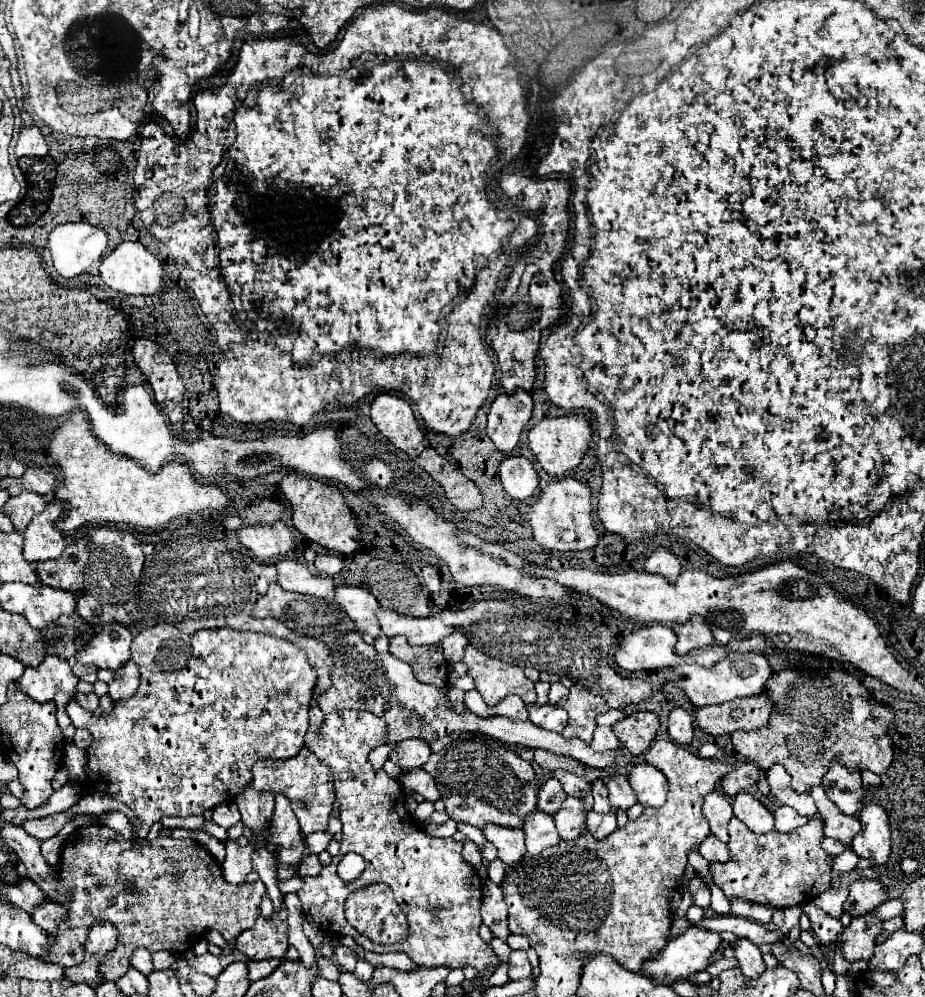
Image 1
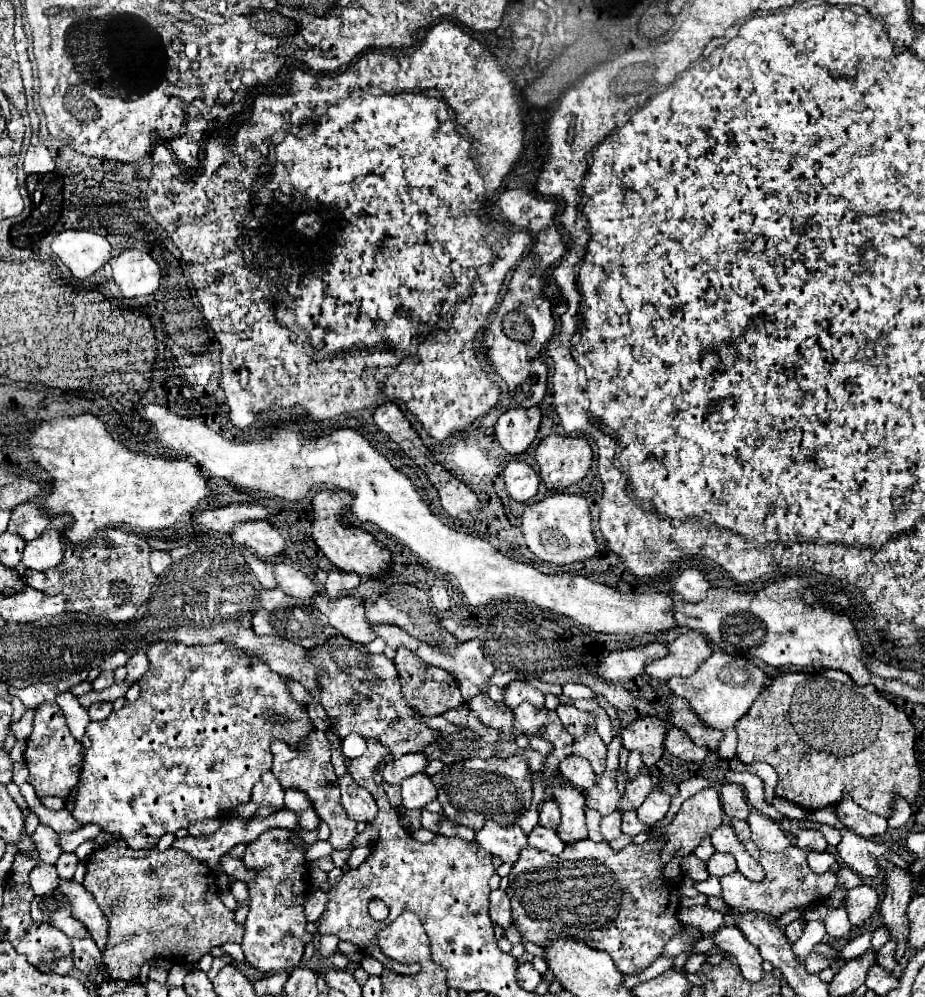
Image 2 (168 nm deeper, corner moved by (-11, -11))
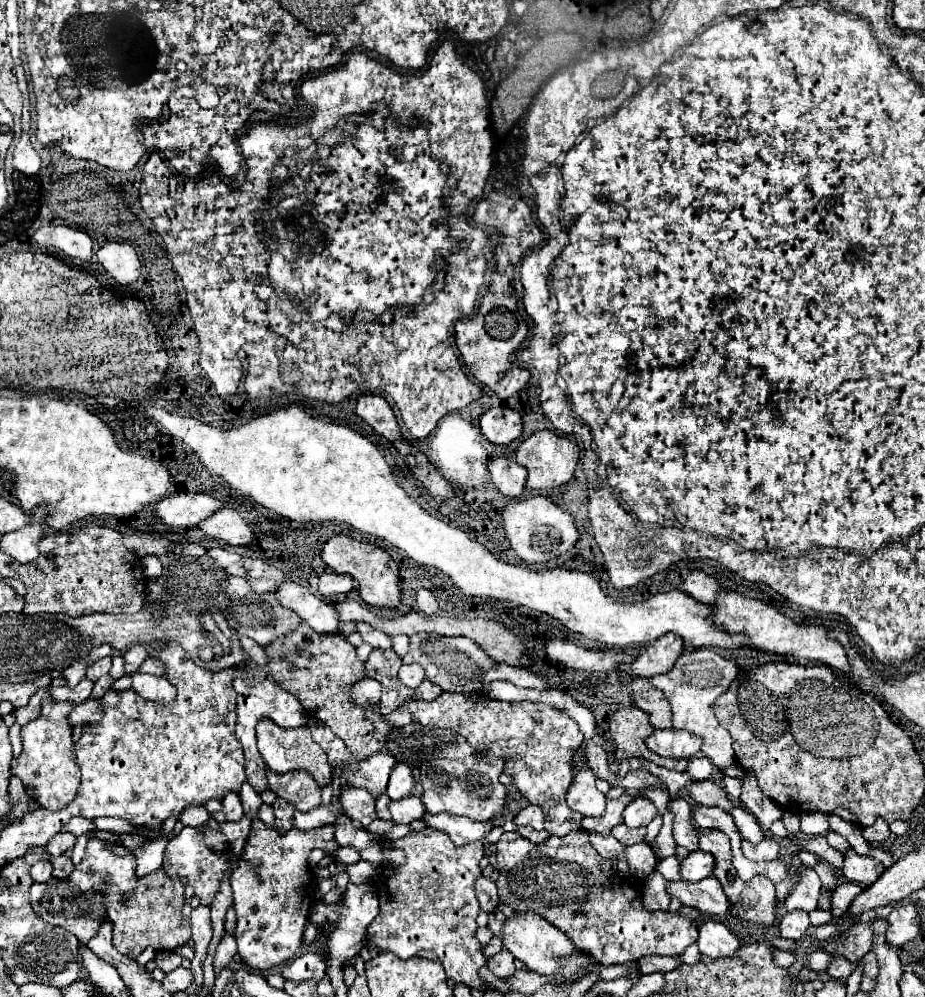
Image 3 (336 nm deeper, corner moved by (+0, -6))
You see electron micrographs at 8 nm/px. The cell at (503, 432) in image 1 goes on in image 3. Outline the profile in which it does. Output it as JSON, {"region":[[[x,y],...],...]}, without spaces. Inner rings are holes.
{"region":[[[494,407],[480,417],[480,429],[490,443],[508,445],[522,435],[522,415],[510,407]]]}

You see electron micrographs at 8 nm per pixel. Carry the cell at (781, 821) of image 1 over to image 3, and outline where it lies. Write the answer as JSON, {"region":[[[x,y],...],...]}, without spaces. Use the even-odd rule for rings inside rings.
{"region":[[[814,835],[814,837],[794,837],[794,843],[800,851],[808,851],[828,863],[832,863],[836,869],[842,867],[842,853],[832,849],[826,839],[822,835]]]}

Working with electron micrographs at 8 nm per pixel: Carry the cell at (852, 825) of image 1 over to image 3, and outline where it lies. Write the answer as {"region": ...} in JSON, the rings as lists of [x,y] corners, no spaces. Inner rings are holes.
{"region":[[[850,847],[848,851],[844,851],[842,873],[850,881],[856,881],[860,885],[872,885],[884,873],[884,865],[880,861],[876,861],[874,857],[856,853]]]}

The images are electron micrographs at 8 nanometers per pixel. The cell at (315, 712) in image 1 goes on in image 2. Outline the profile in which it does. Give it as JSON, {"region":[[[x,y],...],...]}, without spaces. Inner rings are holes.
{"region":[[[335,736],[335,740],[329,740],[333,746],[333,768],[335,774],[339,778],[339,786],[341,786],[341,804],[345,808],[345,812],[355,820],[355,822],[373,822],[373,818],[377,816],[377,804],[375,798],[369,794],[369,790],[365,790],[363,786],[359,786],[351,774],[347,772],[347,768],[343,766],[343,750],[341,750],[341,738]]]}

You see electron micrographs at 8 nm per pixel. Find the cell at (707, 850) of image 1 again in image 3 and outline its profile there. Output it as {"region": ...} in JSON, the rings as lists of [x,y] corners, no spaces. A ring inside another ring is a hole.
{"region":[[[692,851],[680,865],[680,873],[682,873],[682,879],[688,881],[688,883],[696,883],[704,877],[710,877],[714,871],[714,859],[710,853],[704,853],[704,851]]]}

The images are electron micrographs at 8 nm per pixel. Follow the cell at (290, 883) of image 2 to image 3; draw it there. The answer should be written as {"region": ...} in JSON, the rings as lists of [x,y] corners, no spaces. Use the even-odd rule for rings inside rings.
{"region":[[[248,785],[240,789],[244,813],[252,819],[252,829],[244,845],[244,853],[232,871],[230,885],[234,893],[234,909],[238,925],[234,931],[238,953],[244,963],[258,971],[270,971],[290,961],[302,945],[304,925],[312,907],[312,873],[308,873],[308,855],[312,849],[324,849],[326,853],[338,849],[334,841],[334,827],[318,827],[316,831],[300,831],[292,827],[286,833],[264,825],[258,819],[262,797]]]}

